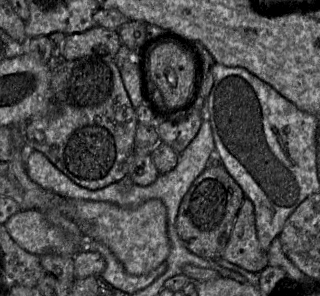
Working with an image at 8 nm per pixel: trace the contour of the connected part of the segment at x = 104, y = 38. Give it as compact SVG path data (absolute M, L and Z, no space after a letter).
M93 26L83 33L67 35L61 57L66 61L90 55L109 56L115 59L121 46L122 42L117 31Z

